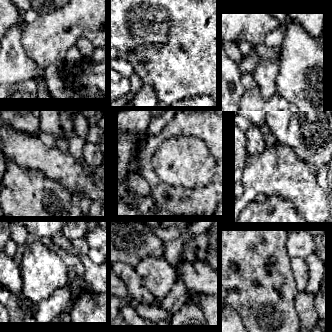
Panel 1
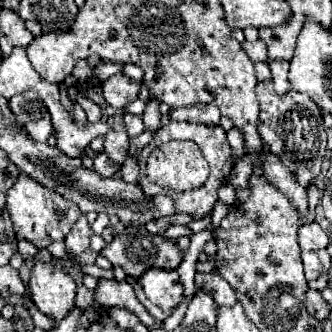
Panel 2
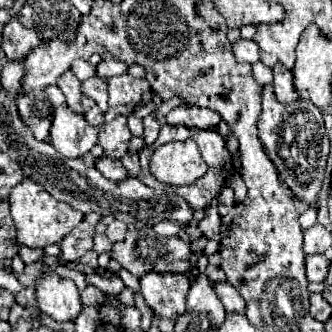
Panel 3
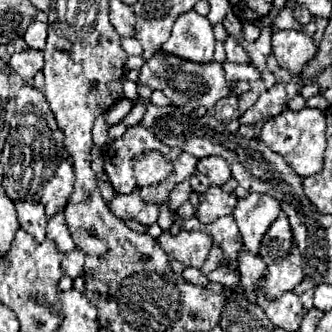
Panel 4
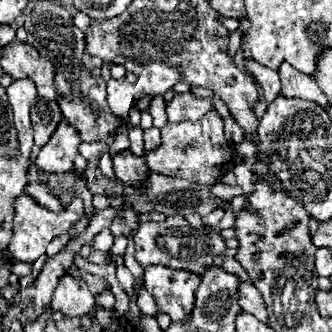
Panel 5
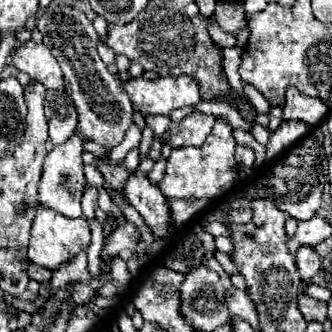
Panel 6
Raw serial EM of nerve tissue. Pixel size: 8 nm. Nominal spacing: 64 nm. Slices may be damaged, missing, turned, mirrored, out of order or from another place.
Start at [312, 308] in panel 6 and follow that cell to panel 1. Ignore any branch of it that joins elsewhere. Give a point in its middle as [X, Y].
[305, 303]

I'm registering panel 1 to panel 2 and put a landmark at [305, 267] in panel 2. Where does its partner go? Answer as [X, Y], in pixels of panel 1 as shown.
[298, 276]

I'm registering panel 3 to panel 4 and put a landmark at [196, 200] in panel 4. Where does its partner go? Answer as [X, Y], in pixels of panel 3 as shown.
[130, 138]

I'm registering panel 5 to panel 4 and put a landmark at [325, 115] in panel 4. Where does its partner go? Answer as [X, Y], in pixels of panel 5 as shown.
[13, 256]

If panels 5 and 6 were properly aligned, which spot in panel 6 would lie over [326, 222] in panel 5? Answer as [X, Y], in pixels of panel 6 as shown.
[306, 218]

